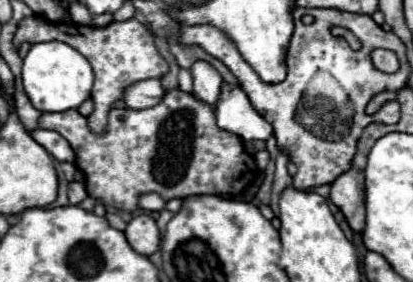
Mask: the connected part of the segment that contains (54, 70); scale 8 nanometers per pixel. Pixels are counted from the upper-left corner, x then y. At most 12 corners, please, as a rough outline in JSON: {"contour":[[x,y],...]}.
{"contour":[[64,42],[34,44],[24,92],[40,112],[90,98],[88,60]]}

